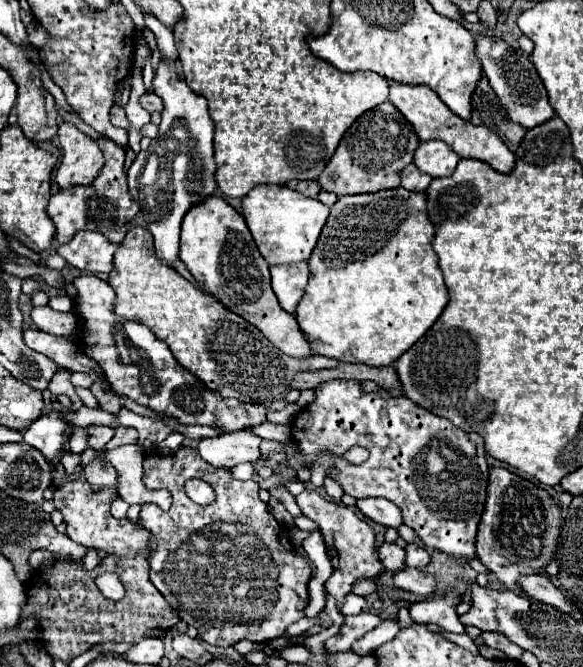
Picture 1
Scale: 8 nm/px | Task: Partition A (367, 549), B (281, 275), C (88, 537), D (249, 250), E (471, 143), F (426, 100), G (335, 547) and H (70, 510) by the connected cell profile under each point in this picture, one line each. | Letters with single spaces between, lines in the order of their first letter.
A G
B
C H
D
E F

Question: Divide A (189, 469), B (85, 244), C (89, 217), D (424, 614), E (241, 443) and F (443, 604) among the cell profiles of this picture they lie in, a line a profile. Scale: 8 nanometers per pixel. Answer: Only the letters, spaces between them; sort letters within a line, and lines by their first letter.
A
B
C
D F
E

